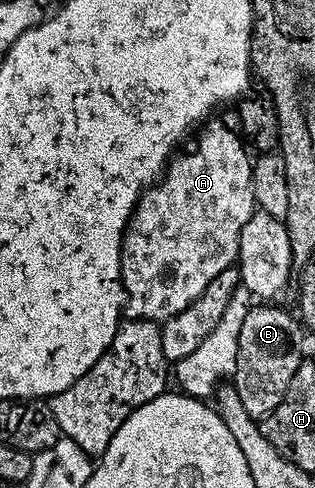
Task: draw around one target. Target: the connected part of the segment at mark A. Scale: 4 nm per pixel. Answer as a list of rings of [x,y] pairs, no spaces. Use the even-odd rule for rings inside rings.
[[[208,120],[198,130],[199,146],[188,153],[180,152],[168,164],[158,182],[143,190],[135,205],[121,247],[125,294],[123,317],[128,321],[167,321],[196,301],[205,287],[209,287],[209,283],[221,275],[221,271],[236,264],[241,229],[257,212],[251,174],[253,157],[244,138],[236,130],[235,134],[229,126],[215,120]]]

